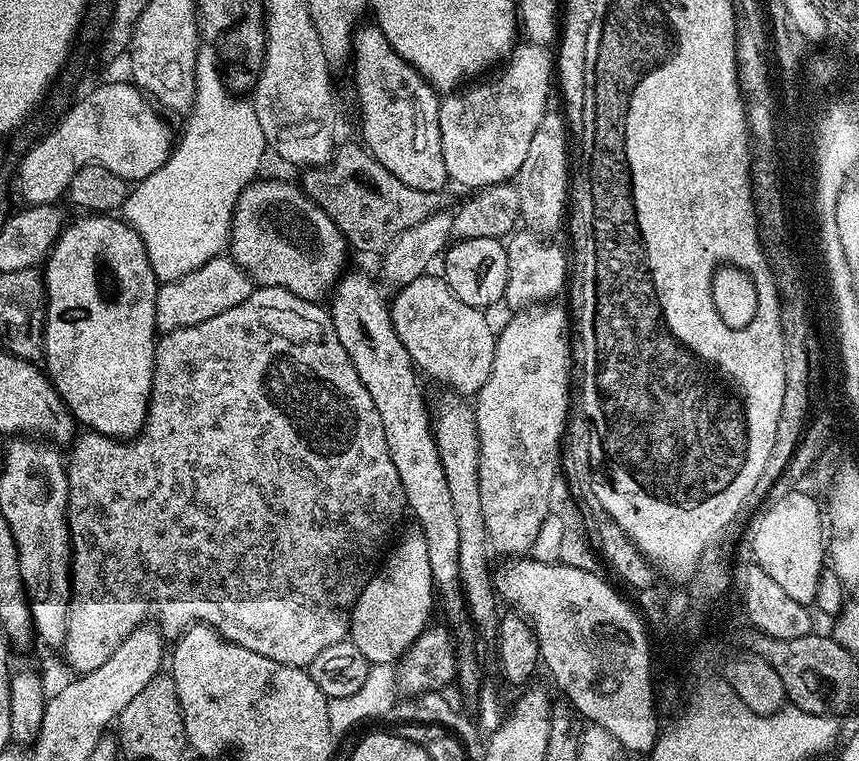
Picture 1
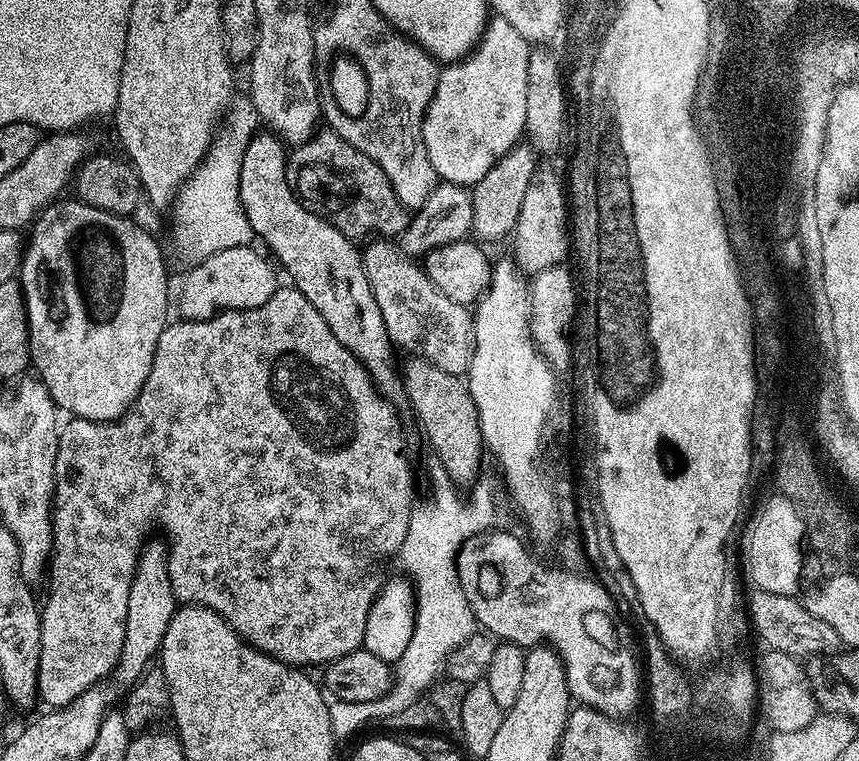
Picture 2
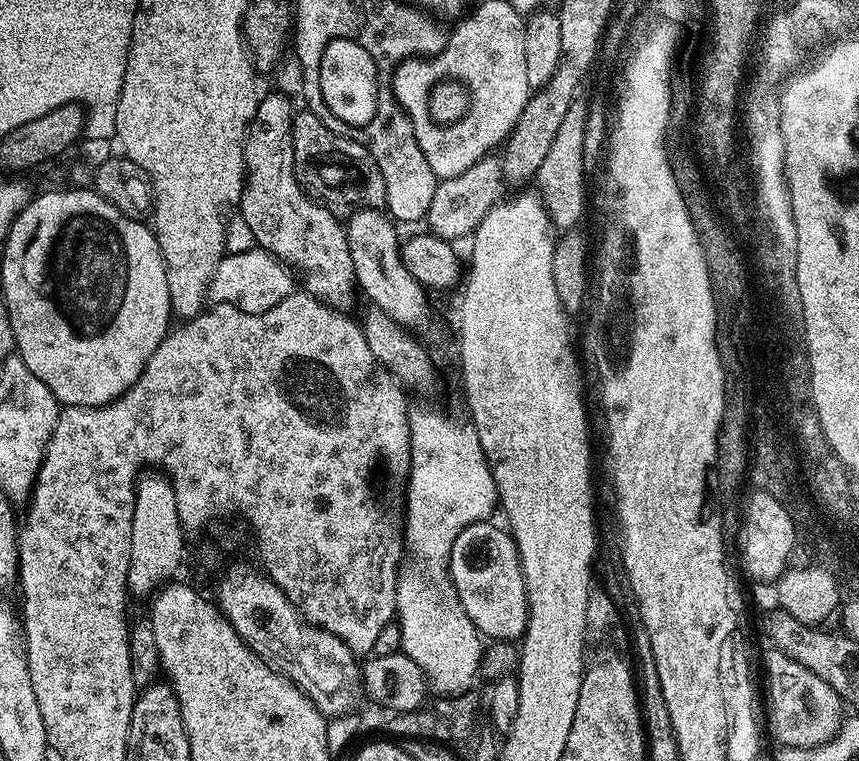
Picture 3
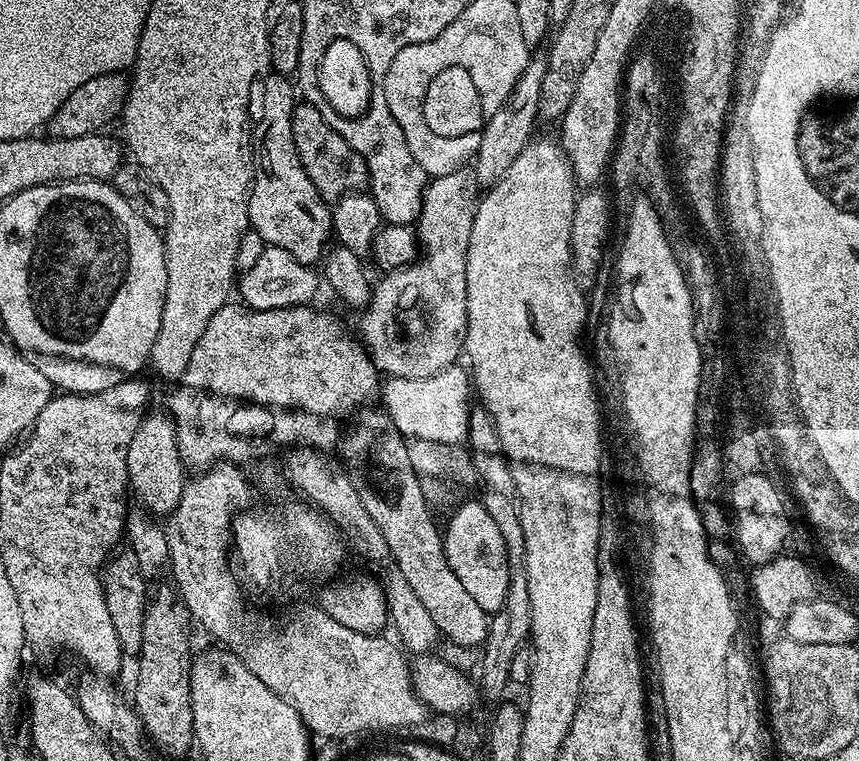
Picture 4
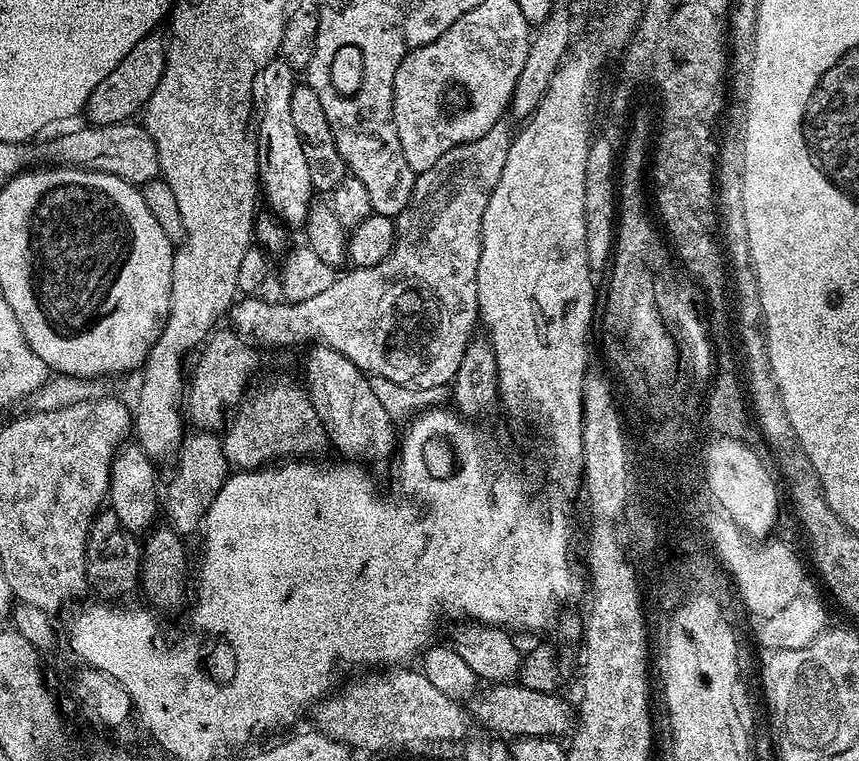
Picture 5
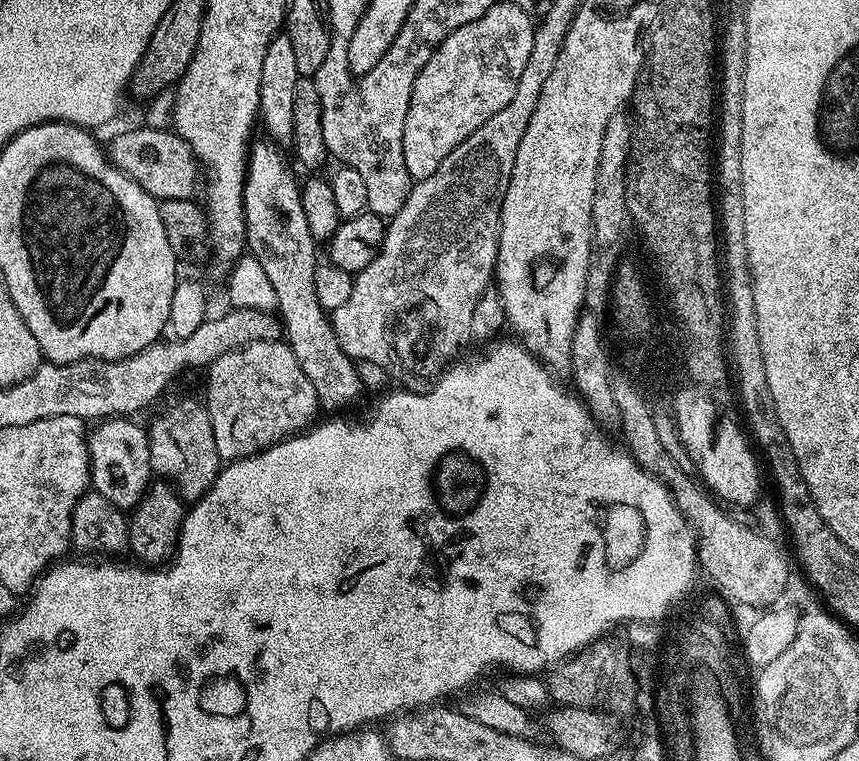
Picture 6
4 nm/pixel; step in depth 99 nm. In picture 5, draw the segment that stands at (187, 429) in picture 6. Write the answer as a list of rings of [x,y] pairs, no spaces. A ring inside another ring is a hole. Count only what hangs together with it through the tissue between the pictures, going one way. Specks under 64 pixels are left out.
[[[192,430],[185,435],[174,460],[176,473],[168,484],[168,493],[162,496],[163,507],[164,504],[168,507],[167,523],[185,538],[191,537],[191,532],[203,525],[210,502],[214,502],[218,490],[222,490],[230,475],[230,465],[224,457],[224,441],[216,435],[212,430]]]

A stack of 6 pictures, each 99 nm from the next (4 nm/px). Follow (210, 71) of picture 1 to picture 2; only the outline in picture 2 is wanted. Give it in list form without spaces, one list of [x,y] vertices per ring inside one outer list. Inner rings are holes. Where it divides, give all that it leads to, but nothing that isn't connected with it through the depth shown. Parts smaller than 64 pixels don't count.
[[[251,99],[239,100],[231,105],[222,127],[215,133],[208,148],[208,155],[181,186],[170,208],[172,240],[188,262],[205,260],[210,254],[218,254],[218,250],[248,246],[254,240],[246,210],[240,201],[240,167],[246,146],[257,131],[258,117],[252,111]]]

